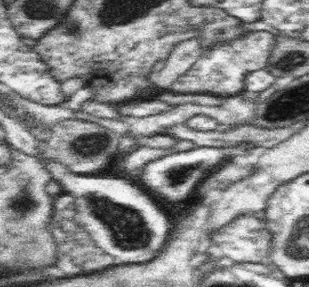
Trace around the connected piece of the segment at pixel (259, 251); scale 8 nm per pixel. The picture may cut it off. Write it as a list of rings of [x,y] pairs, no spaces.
[[[236,216],[230,224],[210,232],[214,250],[238,264],[262,264],[268,260],[270,234],[254,216]]]

